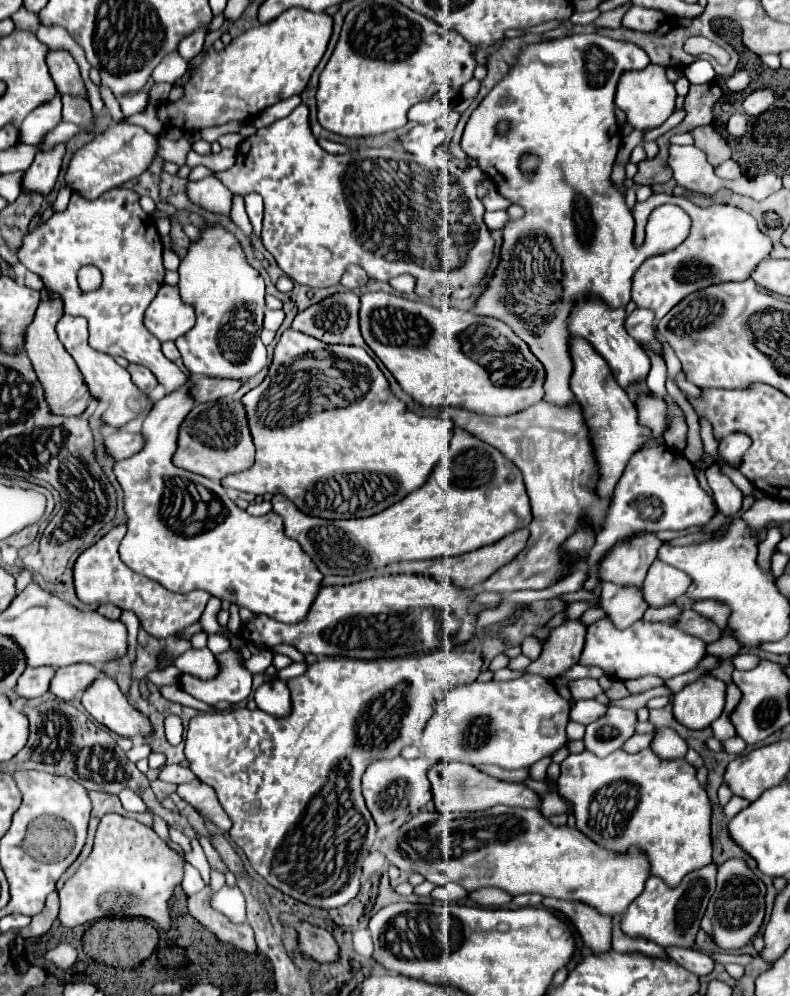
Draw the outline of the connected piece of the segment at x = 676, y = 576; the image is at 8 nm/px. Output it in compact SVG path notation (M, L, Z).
M655 559L649 567L649 573L643 583L645 599L651 607L661 607L667 603L675 603L677 597L681 597L691 585L691 577L687 577L683 571Z

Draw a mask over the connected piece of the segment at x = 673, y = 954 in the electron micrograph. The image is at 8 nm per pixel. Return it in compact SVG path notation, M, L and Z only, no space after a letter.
M667 947L665 951L671 959L679 961L679 965L687 967L695 975L709 975L713 971L713 959L699 953L699 951L691 951L691 949L683 949L683 947L681 949L679 947Z

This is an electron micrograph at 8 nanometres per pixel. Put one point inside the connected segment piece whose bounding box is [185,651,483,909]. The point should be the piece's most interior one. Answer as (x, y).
(292, 786)

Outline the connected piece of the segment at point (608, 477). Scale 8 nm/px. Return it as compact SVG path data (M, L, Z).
M573 335L569 339L569 347L571 347L571 361L573 361L573 373L571 373L569 387L575 395L575 399L579 401L579 405L583 407L585 421L587 421L589 429L593 431L595 457L599 461L599 471L601 471L601 481L597 483L597 493L601 497L611 497L613 489L619 481L619 475L623 473L631 455L635 451L639 451L639 447L643 443L653 441L653 437L651 437L651 431L647 431L645 427L639 427L635 405L627 397L625 389L619 387L607 361L593 349L593 345L587 339Z

